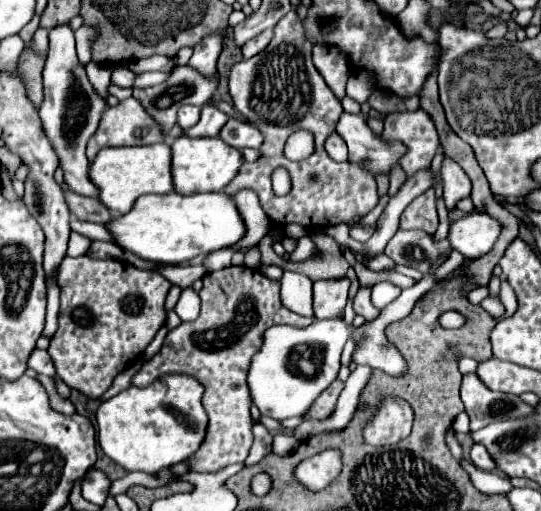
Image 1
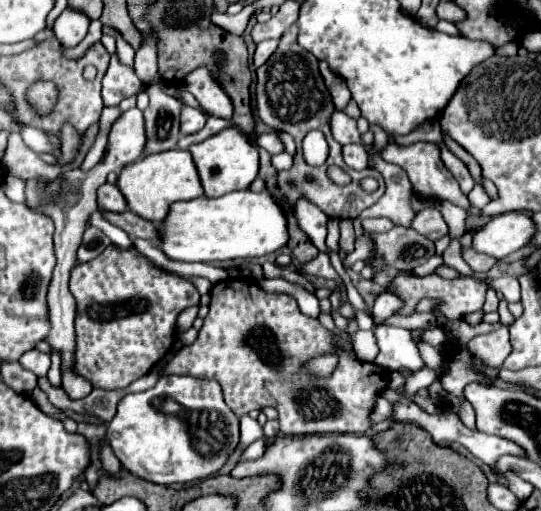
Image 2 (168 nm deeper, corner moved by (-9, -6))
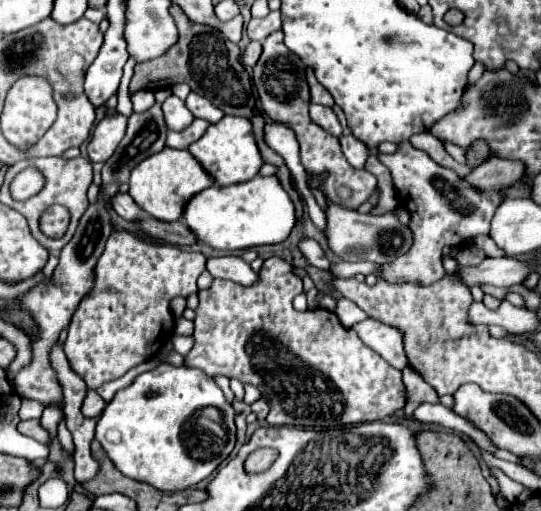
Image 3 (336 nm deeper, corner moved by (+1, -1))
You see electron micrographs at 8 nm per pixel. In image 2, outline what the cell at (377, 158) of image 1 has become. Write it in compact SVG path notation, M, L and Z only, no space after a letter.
M336 112L332 116L330 126L332 126L332 134L334 134L336 142L340 142L340 144L352 144L352 142L362 144L362 134L358 132L356 120L346 116L344 112Z

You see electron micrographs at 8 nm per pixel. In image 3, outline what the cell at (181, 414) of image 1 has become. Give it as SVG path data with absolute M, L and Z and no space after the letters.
M162 363L156 369L138 375L132 385L116 393L116 397L106 405L98 421L96 439L102 443L110 461L126 477L148 483L160 491L182 491L204 481L234 449L234 409L226 401L222 389L214 383L214 379L200 369Z

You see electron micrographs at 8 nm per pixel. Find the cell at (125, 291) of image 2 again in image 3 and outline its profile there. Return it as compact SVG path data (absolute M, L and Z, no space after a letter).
M114 231L110 235L96 265L96 285L92 293L80 301L64 343L64 353L70 361L70 367L86 381L88 389L98 389L100 385L122 377L132 367L158 355L174 331L170 299L198 293L196 279L204 269L206 257L202 253L184 251L168 243L150 243L148 239L142 239L130 231Z

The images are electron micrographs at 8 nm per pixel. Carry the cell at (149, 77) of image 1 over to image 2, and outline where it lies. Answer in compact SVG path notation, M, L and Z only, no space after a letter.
M200 66L200 70L192 70L192 74L184 78L180 88L194 94L194 98L210 116L220 116L226 120L232 118L232 100L228 98L228 94L224 94L220 82L216 82L216 78L208 74L206 66Z

